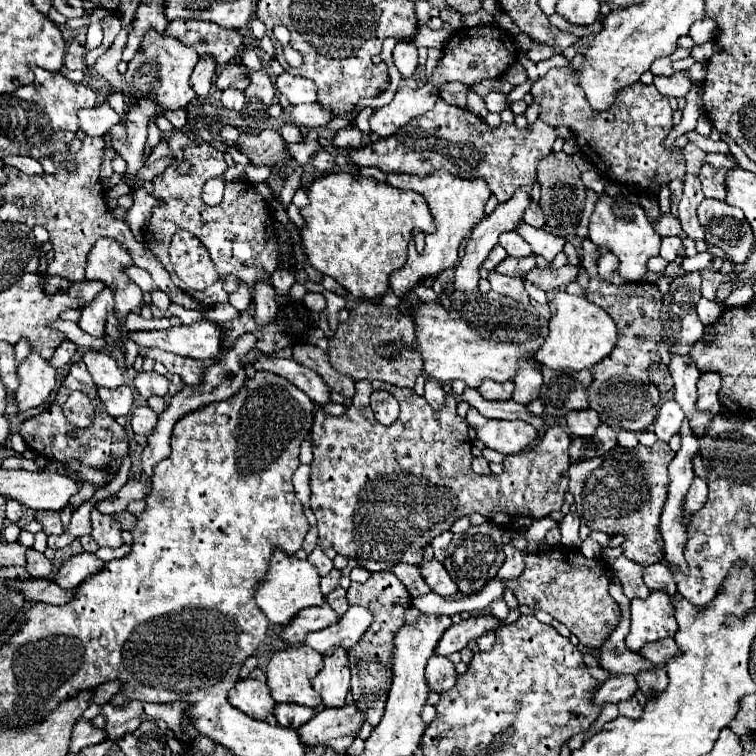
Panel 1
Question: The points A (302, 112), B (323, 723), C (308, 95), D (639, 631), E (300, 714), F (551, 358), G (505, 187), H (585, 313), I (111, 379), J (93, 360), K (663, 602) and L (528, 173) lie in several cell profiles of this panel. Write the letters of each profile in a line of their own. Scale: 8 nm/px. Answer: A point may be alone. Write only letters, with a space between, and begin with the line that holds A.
A
B
C
D K
E
F H
G L
I J

